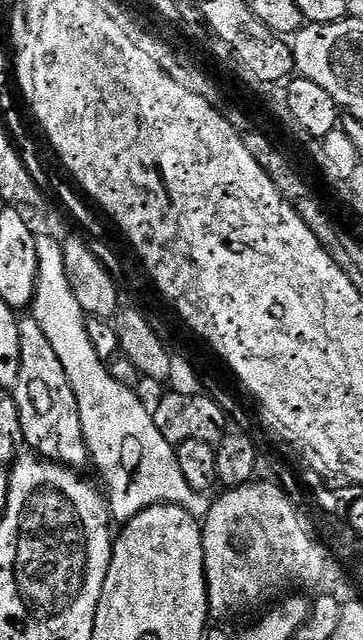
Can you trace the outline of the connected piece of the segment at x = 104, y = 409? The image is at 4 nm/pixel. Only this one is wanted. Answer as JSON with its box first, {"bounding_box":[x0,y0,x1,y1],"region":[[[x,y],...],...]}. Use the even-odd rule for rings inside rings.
{"bounding_box":[31,269,208,525],"region":[[[41,269],[37,272],[31,317],[49,337],[49,343],[58,353],[61,365],[69,377],[77,397],[77,409],[90,462],[93,467],[95,463],[96,469],[107,482],[105,491],[109,496],[112,516],[118,522],[120,519],[120,524],[126,525],[133,517],[137,517],[137,513],[158,503],[172,503],[192,513],[206,512],[208,500],[203,500],[206,498],[194,491],[189,481],[185,481],[177,465],[175,447],[164,444],[149,407],[103,368],[84,328],[86,316],[73,297],[67,274],[62,269]]]}

